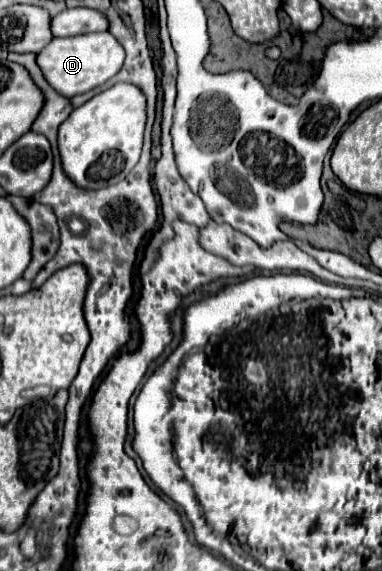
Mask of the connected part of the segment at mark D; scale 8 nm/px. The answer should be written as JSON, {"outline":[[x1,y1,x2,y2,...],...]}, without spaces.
{"outline":[[95,32,95,34,81,34,71,38,53,38,47,48,43,48,37,56,37,64,41,66,47,82,63,96,73,98,77,94,89,92,95,86,101,86,109,78,113,78,125,60,123,46,111,32]]}

